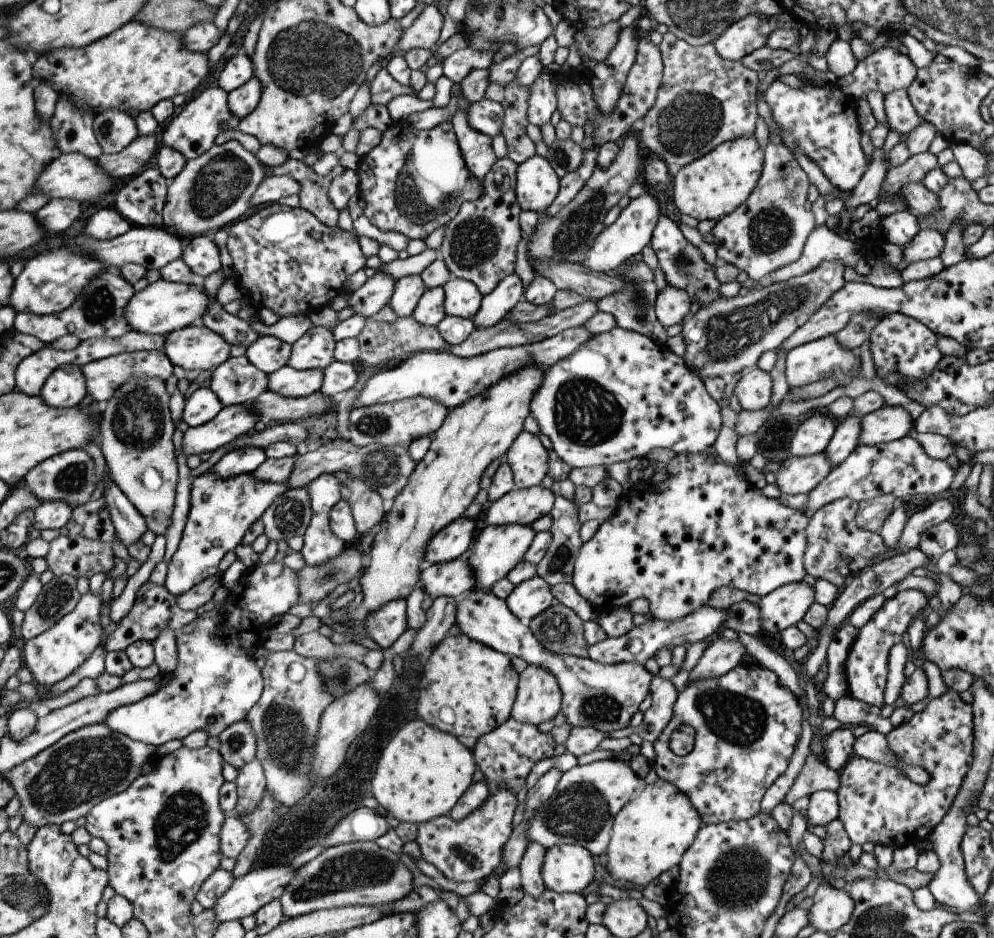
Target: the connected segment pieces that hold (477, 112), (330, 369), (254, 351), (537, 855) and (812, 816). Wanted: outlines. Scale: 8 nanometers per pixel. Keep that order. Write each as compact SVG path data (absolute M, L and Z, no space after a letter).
M483 98L470 102L464 111L468 125L473 130L489 138L500 134L504 110L497 102Z
M331 361L324 369L319 392L326 397L345 392L357 384L358 374L353 363Z
M260 335L245 349L244 355L256 369L268 375L286 364L290 355L290 344L271 335Z
M530 842L517 866L521 891L531 898L539 897L546 889L540 875L543 855L544 848L536 842Z
M820 790L808 796L807 809L803 810L809 827L825 827L838 816L838 800L834 792Z

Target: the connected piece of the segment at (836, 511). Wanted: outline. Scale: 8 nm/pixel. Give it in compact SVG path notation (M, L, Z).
M843 497L824 504L807 518L804 528L805 550L802 556L804 572L815 578L824 578L837 586L838 590L861 572L869 564L869 560L876 554L887 549L878 534L862 531L857 528L854 514L857 512L858 502Z

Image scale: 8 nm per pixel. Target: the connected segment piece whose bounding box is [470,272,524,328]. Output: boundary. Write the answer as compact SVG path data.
M514 272L504 276L489 294L481 297L477 312L470 318L474 328L490 327L501 321L523 294L524 287Z

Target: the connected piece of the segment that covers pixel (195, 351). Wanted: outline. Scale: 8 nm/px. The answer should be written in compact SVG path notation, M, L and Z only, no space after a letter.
M194 323L168 332L162 351L172 366L180 366L185 371L212 370L227 360L229 347L221 336Z

